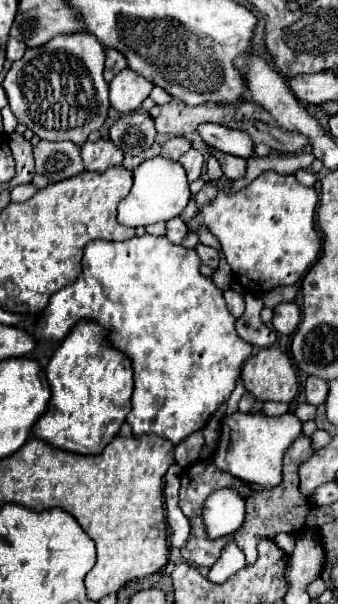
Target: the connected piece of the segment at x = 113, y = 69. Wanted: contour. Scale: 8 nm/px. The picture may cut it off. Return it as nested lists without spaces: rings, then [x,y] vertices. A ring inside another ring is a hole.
[[[106,49],[106,67],[104,67],[104,79],[106,81],[112,81],[112,77],[126,67],[128,67],[128,63],[122,57],[122,53],[118,53],[116,49]]]

